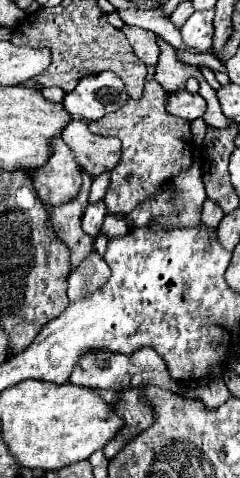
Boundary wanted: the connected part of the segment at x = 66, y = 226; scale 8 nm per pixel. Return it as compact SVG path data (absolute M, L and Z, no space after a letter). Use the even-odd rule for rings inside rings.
M86 178L86 186L76 200L68 202L68 206L62 204L62 206L56 206L56 210L52 208L48 210L48 216L56 218L56 222L50 222L54 232L70 248L72 269L77 268L91 252L96 252L96 248L93 248L96 237L87 235L81 227L82 216L88 206L88 192L90 192L90 180Z

